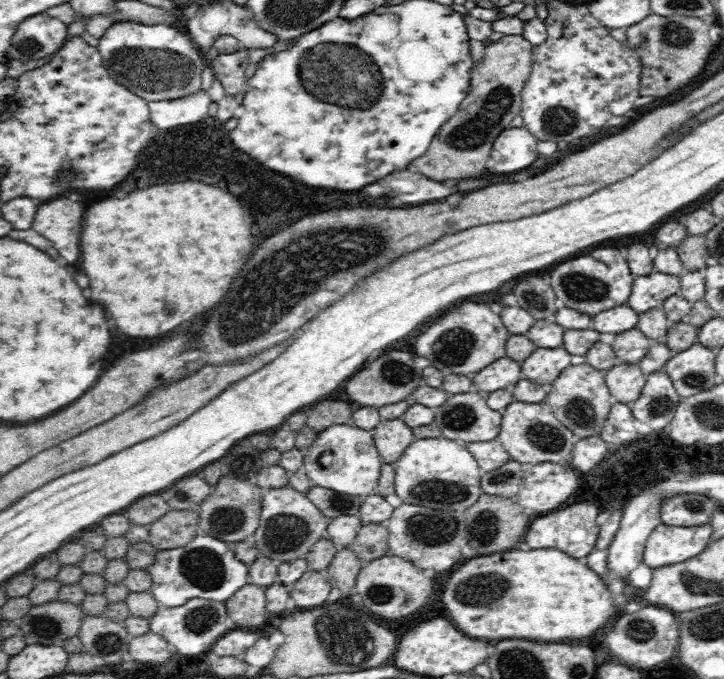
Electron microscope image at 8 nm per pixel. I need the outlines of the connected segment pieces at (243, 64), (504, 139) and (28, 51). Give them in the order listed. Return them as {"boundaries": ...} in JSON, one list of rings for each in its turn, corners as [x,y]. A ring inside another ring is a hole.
{"boundaries":[[[[240,48],[234,54],[219,54],[211,60],[211,70],[227,96],[240,96],[247,90],[246,69],[249,66],[246,49]]],[[[524,126],[506,128],[492,145],[493,172],[518,172],[538,162],[538,141]]],[[[45,12],[35,14],[18,25],[6,58],[22,62],[40,60],[54,54],[66,38],[67,24]]]]}

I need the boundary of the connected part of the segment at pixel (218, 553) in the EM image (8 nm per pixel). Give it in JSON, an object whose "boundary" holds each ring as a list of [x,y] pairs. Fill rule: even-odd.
{"boundary":[[[198,534],[186,546],[159,550],[155,562],[147,569],[152,579],[149,592],[161,608],[182,606],[190,598],[208,598],[225,602],[248,583],[249,565],[235,558],[229,543],[212,535]]]}

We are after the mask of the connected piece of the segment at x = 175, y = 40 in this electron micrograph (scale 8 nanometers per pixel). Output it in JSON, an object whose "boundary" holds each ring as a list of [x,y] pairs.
{"boundary":[[[116,21],[99,38],[97,47],[108,75],[148,103],[177,98],[201,88],[203,55],[190,37],[176,27]]]}

